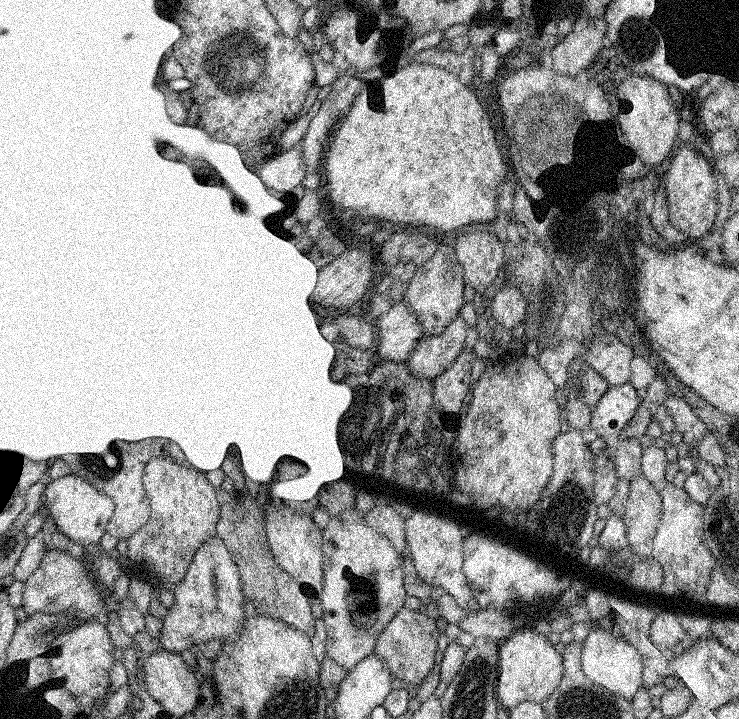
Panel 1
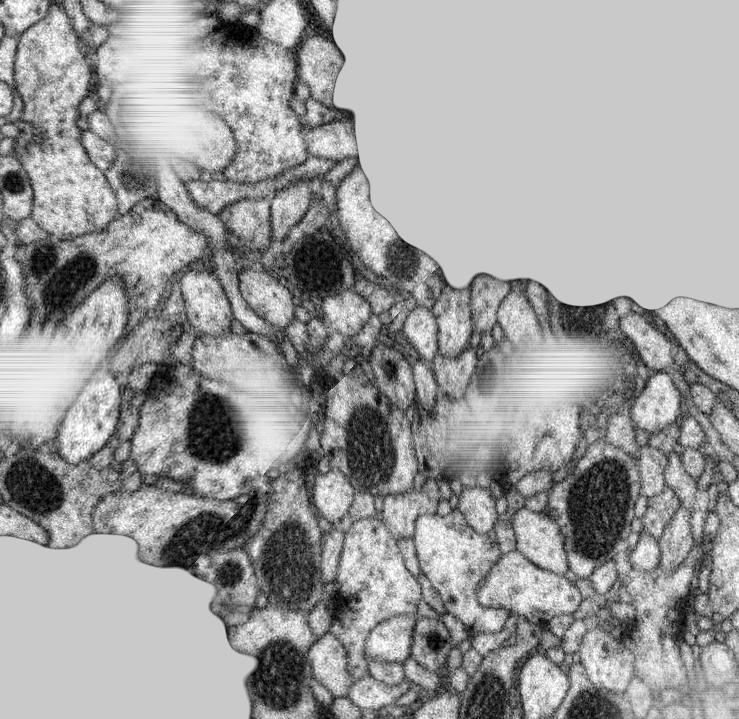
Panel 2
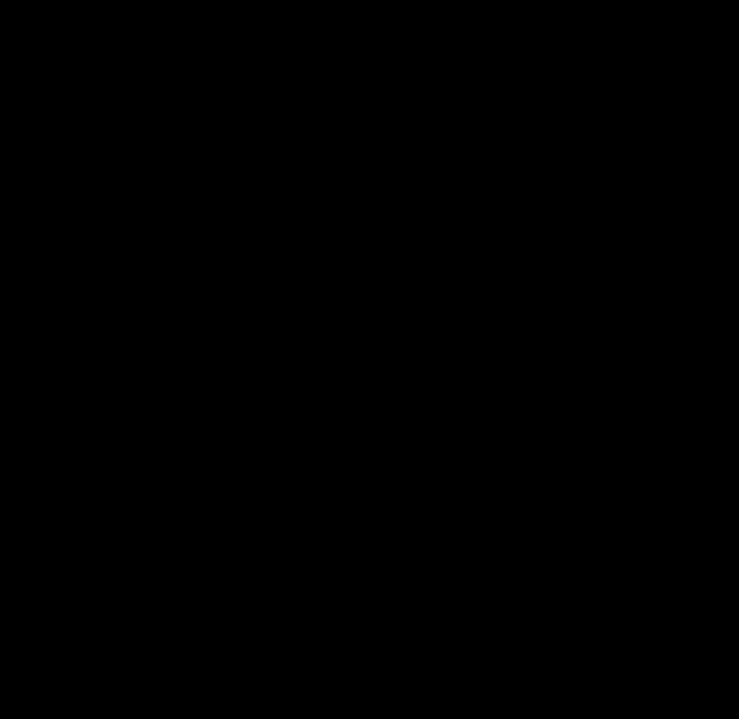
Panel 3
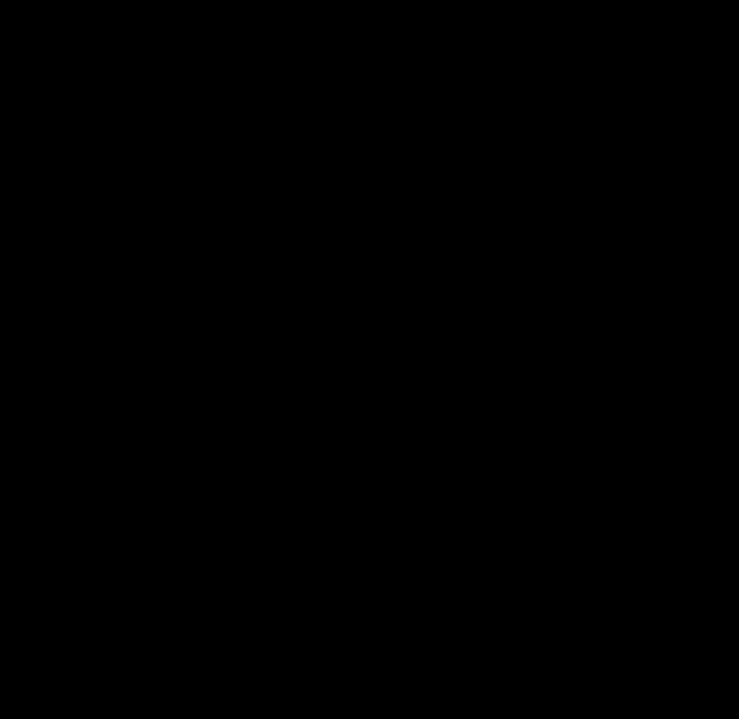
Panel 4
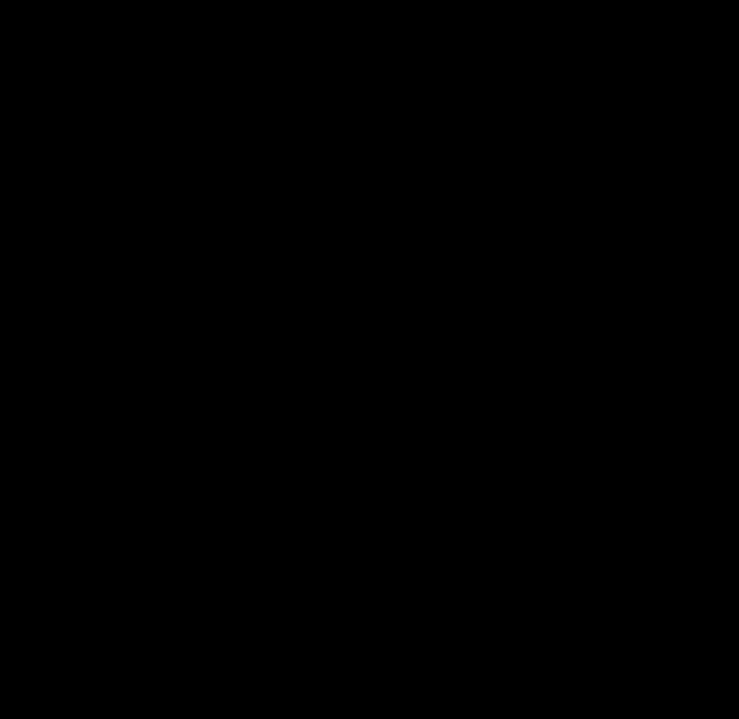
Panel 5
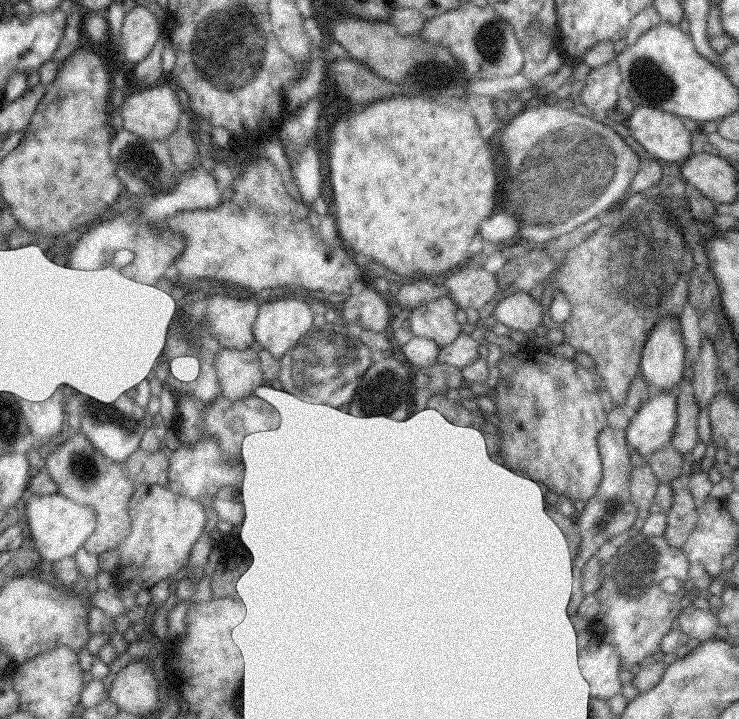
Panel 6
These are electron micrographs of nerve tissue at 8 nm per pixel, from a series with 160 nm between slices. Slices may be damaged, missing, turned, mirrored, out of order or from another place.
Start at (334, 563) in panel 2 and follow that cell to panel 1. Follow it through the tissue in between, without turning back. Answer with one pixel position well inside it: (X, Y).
(297, 546)

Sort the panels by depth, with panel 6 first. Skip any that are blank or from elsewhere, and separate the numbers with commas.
6, 1, 2

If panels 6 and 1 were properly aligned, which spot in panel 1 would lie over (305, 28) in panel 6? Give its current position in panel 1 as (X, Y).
(314, 36)

